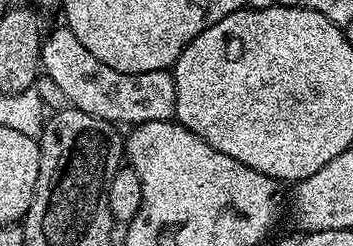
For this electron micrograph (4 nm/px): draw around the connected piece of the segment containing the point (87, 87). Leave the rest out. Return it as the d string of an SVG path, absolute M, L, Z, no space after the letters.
M59 25L52 32L43 36L40 44L40 65L43 74L68 98L67 102L82 113L90 113L90 117L105 119L107 123L121 125L135 125L146 121L175 120L176 117L176 90L171 70L151 71L150 73L118 73L118 69L110 69L110 65L102 65L67 25Z

